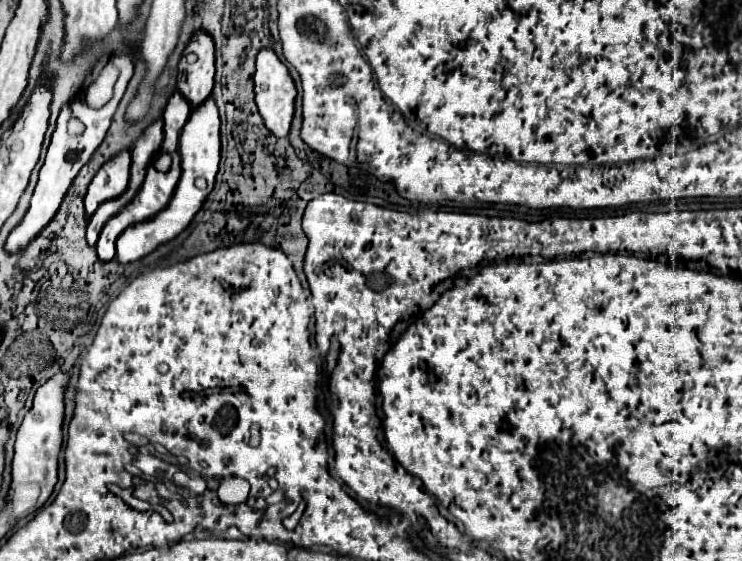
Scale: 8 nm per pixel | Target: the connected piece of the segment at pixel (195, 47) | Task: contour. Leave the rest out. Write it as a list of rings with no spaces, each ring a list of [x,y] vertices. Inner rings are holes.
[[[194,31],[178,63],[178,91],[192,107],[200,105],[214,85],[214,41],[206,31]]]

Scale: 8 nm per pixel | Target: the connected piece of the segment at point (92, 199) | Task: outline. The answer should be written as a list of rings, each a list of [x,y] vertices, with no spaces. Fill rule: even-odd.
[[[120,151],[110,161],[106,161],[106,165],[102,165],[102,169],[98,169],[98,173],[94,175],[94,181],[90,181],[84,201],[86,215],[90,217],[98,209],[98,205],[102,205],[102,201],[118,197],[126,189],[128,177],[130,177],[130,153]]]

